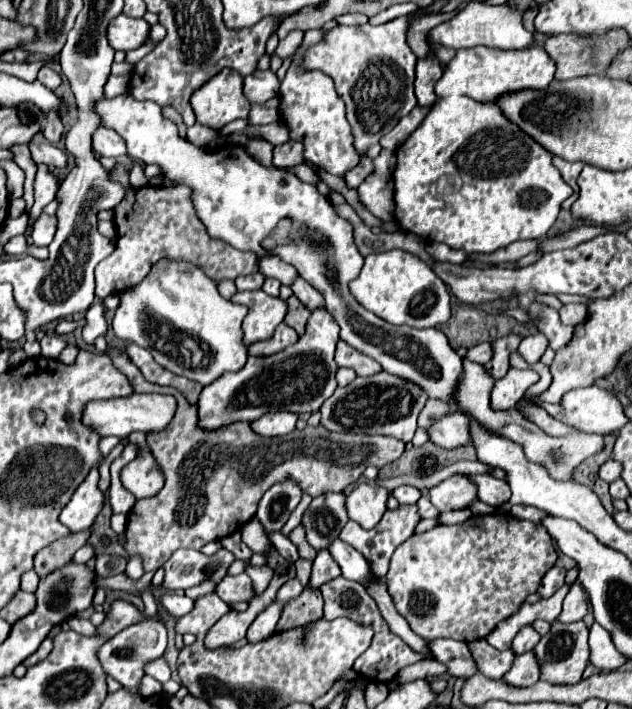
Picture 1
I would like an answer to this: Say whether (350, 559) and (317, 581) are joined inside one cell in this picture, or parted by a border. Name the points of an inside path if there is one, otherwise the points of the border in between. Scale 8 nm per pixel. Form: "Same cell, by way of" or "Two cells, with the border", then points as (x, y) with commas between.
Two cells, with the border (326, 549), (330, 556), (339, 564), (341, 575)

